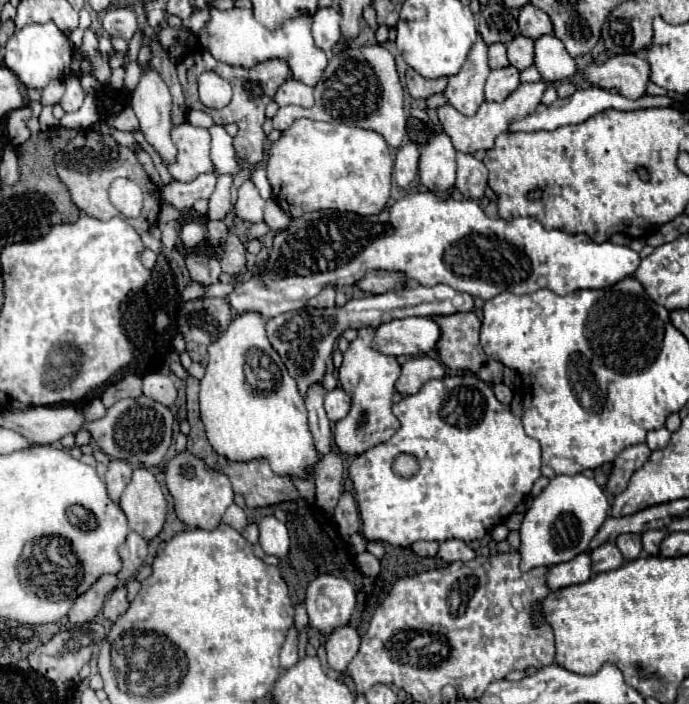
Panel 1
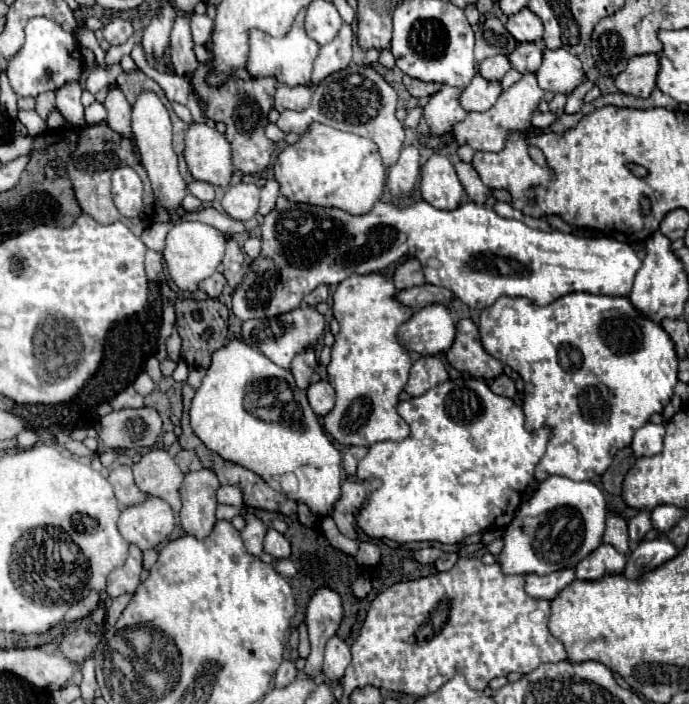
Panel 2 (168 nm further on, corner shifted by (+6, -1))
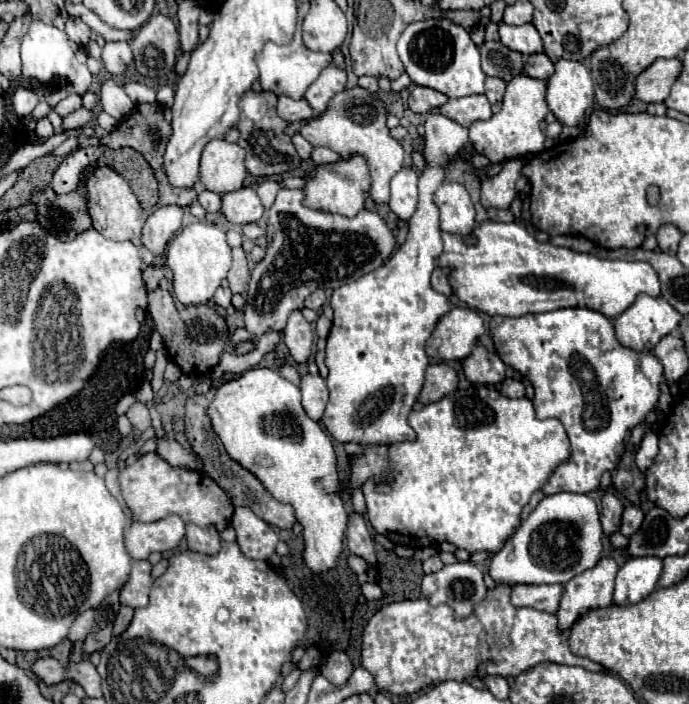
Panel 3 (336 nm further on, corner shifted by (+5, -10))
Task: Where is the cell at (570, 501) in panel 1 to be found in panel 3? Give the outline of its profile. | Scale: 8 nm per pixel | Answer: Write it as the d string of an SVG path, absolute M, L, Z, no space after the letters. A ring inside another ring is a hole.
M559 492L553 496L545 496L537 508L527 516L521 528L515 532L505 546L493 554L489 564L489 576L499 584L567 584L573 576L593 568L603 552L603 528L599 522L599 508L593 498L587 494L573 494L573 492Z

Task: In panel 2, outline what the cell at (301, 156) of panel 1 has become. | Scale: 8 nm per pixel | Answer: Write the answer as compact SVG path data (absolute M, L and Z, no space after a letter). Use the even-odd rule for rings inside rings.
M314 123L294 145L280 151L274 161L274 179L280 183L280 195L294 203L338 207L352 215L366 215L382 195L386 169L372 139Z

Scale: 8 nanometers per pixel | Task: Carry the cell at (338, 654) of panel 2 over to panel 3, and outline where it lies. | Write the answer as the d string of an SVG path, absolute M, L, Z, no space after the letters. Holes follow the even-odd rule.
M331 652L325 662L319 666L319 672L335 686L341 686L347 682L347 678L353 672L353 664L347 658L345 652Z

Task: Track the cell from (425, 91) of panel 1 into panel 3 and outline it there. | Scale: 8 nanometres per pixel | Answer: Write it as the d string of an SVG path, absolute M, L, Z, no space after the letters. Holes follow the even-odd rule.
M415 86L411 90L411 96L409 96L409 108L413 112L431 112L433 108L439 108L447 102L449 98L433 88L425 88L425 86Z

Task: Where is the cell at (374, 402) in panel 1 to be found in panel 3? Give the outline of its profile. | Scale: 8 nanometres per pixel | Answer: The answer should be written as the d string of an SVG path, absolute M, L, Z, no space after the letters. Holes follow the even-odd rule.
M431 114L425 122L425 170L419 176L419 206L417 212L409 220L407 240L391 254L387 264L375 268L367 276L351 284L343 284L331 294L333 308L333 326L327 336L325 348L325 364L329 368L327 388L329 402L323 414L323 424L329 434L339 442L357 442L361 446L367 444L395 444L405 440L415 440L415 430L407 424L407 416L413 410L411 406L419 398L425 380L425 368L429 364L429 356L425 352L425 344L435 330L435 324L453 308L449 298L431 288L431 274L437 268L437 258L443 252L441 228L439 228L439 208L433 202L433 194L443 184L447 166L459 148L467 142L467 128L459 126L455 120L443 114Z

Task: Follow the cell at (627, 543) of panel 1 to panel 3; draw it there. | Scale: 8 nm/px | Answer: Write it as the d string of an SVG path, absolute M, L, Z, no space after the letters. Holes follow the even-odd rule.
M611 492L603 494L601 496L601 524L603 524L605 534L619 530L621 514L623 514L623 502Z

